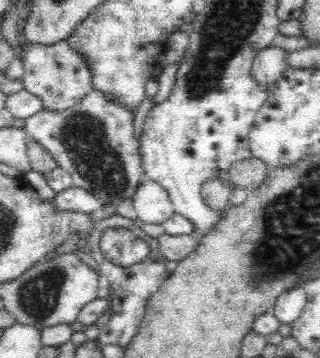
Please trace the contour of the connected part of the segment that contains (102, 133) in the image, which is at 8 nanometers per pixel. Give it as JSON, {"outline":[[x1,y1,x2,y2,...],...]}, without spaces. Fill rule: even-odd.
{"outline":[[93,89,82,102,65,112,41,109,25,118,23,130,51,153,59,168,72,176,73,185,89,190,104,204,119,204,134,198,137,185,145,175,133,133,134,118,135,112]]}

